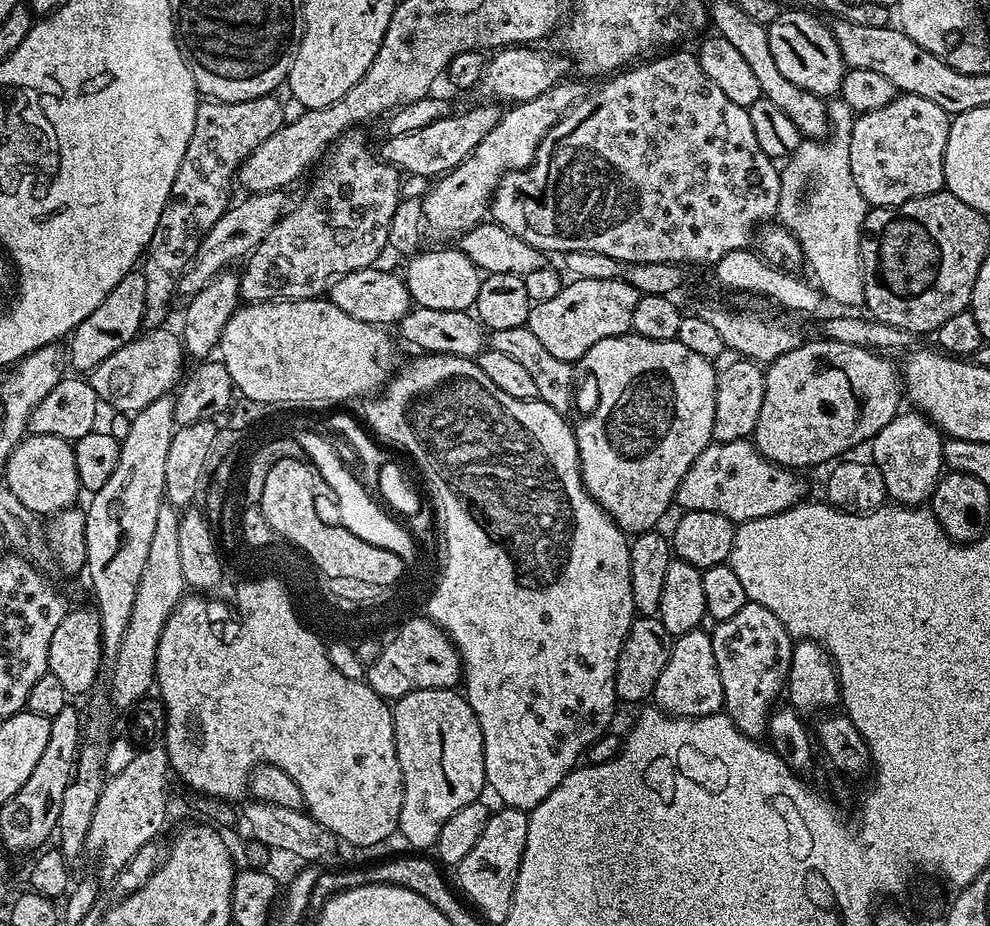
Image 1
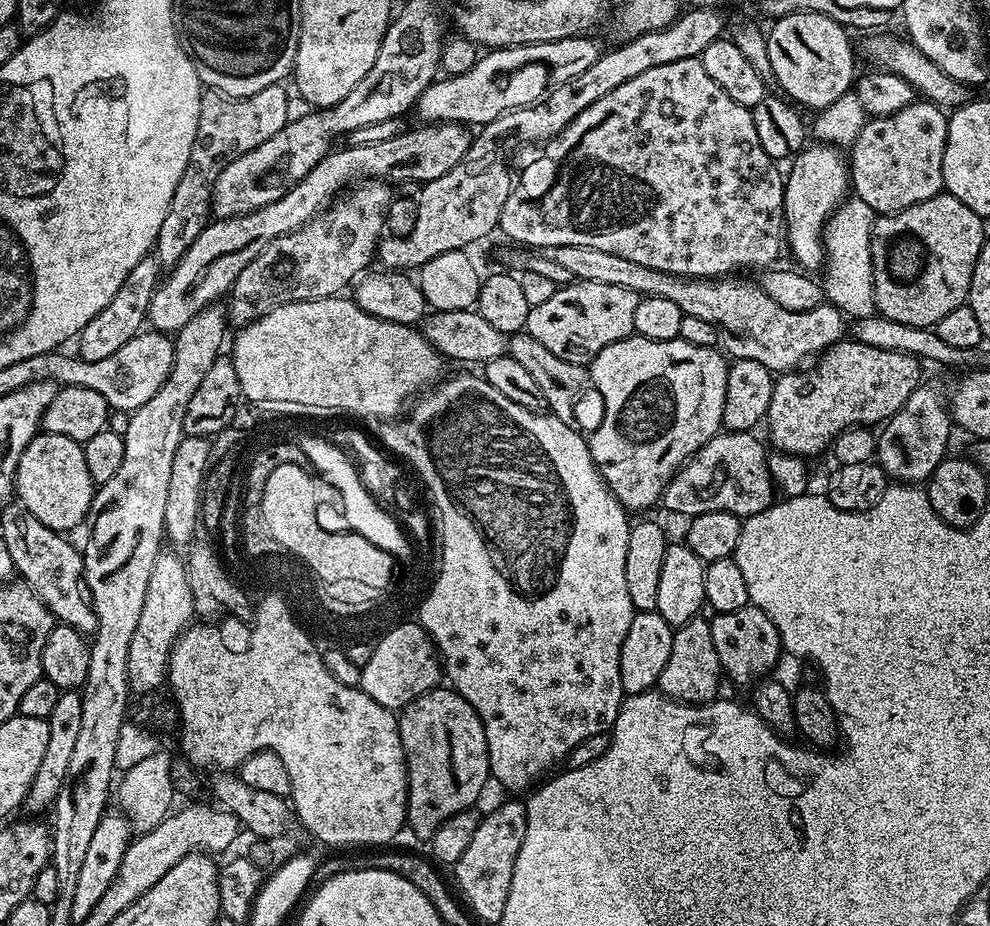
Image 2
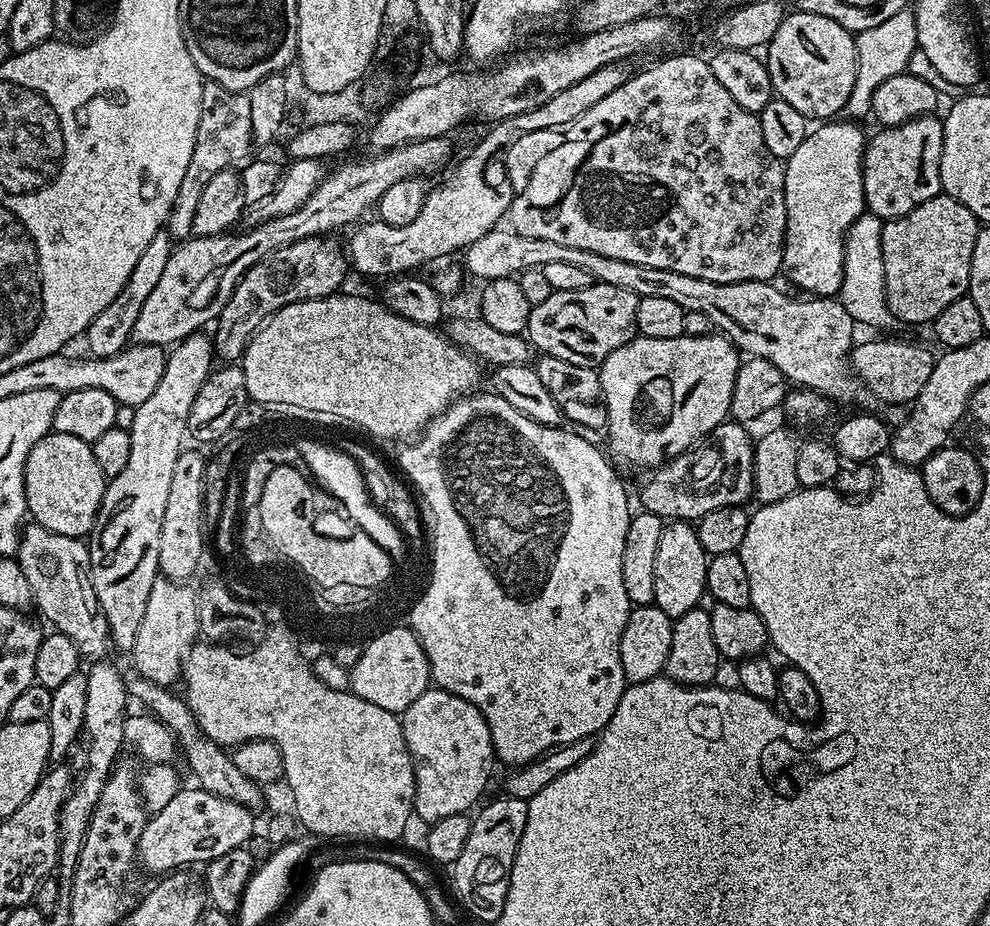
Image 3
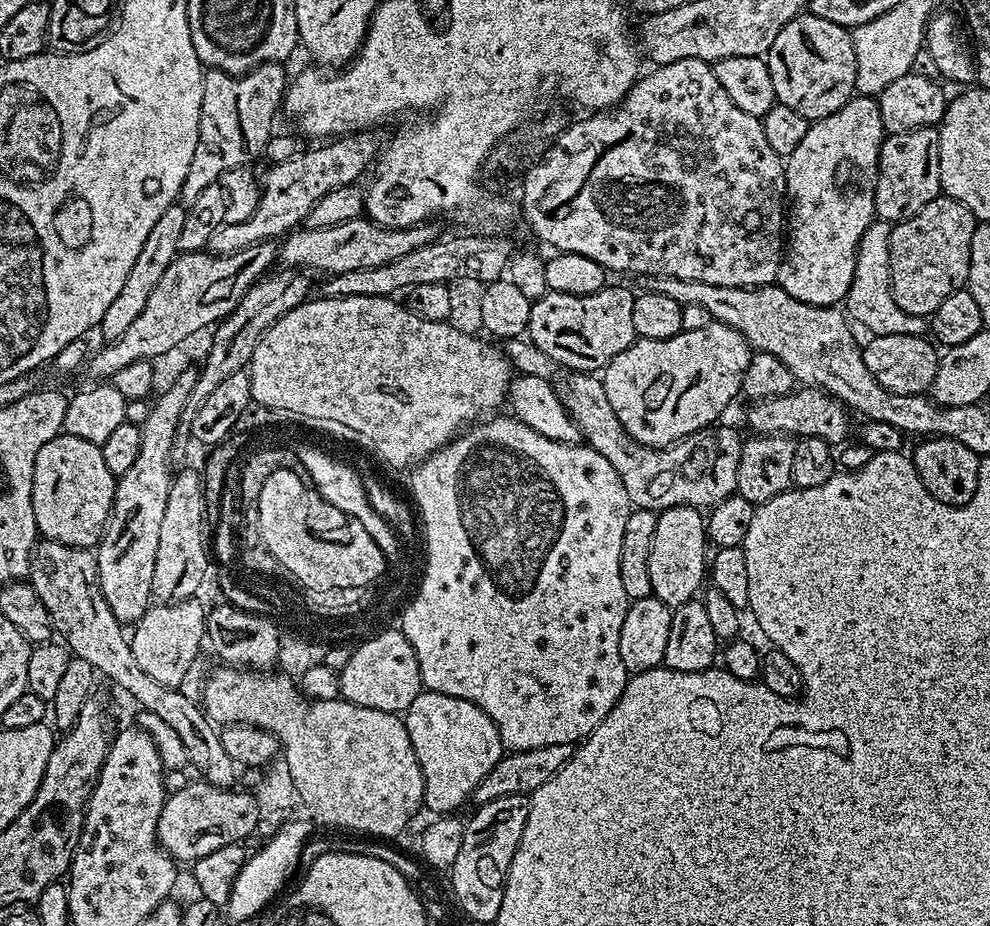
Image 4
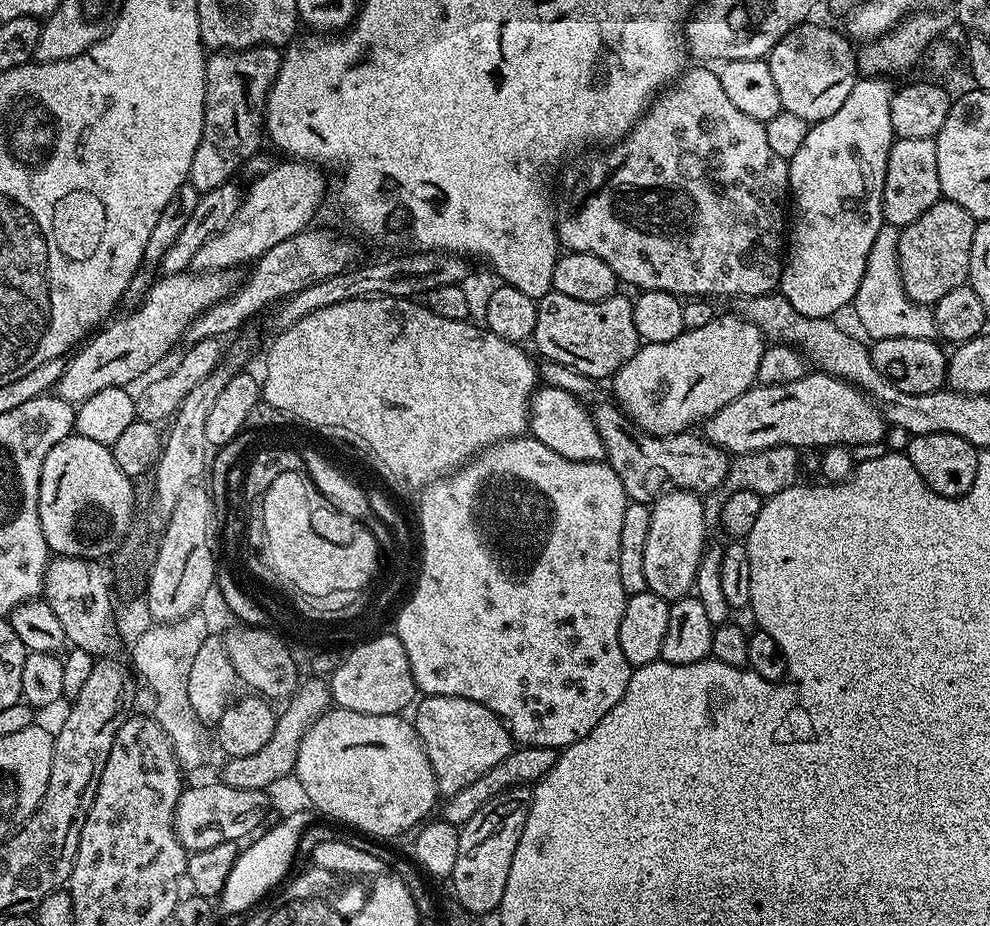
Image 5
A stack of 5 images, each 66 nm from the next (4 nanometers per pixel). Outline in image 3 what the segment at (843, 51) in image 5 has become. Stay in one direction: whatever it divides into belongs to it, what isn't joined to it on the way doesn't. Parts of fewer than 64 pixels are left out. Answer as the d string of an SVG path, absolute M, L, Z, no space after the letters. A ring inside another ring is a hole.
M789 11L784 17L784 21L778 26L778 30L774 34L774 38L766 46L766 63L768 65L768 73L772 79L772 91L777 97L786 102L790 102L790 106L794 106L794 110L798 110L798 114L808 117L812 122L824 122L835 112L843 113L848 106L848 99L854 90L854 82L856 81L856 38L853 33L847 32L842 26L838 26L838 22L834 22L834 18L822 18L822 14L806 14L805 12Z

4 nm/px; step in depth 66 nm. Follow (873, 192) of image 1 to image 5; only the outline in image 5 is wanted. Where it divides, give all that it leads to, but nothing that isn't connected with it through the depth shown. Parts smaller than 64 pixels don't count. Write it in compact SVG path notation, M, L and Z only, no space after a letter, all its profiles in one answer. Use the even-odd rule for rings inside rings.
M896 140L886 162L886 182L882 194L884 224L893 224L904 229L908 224L918 222L930 206L941 199L938 182L938 162L936 161L935 140Z

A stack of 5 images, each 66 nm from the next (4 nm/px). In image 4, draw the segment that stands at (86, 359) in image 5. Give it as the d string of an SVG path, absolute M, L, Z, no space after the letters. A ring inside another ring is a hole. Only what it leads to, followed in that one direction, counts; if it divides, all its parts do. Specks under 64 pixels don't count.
M264 240L261 244L237 252L217 254L211 250L201 250L177 255L176 260L166 266L166 274L162 274L158 286L154 286L154 294L150 294L142 314L138 314L138 319L127 328L122 338L105 343L104 349L87 361L87 371L100 376L96 378L110 378L122 370L122 366L130 366L130 362L155 361L156 356L174 351L195 332L208 327L211 329L229 316L248 287L265 275L277 260L276 240Z

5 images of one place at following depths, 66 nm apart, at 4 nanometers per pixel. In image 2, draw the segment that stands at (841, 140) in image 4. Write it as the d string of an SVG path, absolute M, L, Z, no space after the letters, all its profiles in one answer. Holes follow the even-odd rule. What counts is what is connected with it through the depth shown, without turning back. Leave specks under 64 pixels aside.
M828 142L815 143L809 143L796 153L791 161L792 169L786 172L784 181L786 248L801 265L796 264L808 274L816 274L823 269L826 263L824 225L850 192L850 168L840 157L841 149Z

